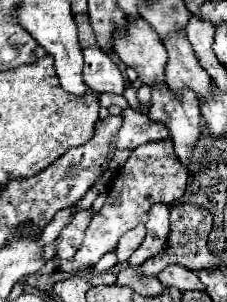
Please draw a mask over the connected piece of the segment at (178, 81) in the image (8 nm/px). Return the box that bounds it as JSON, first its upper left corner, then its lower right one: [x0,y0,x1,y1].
[165,31,211,99]

